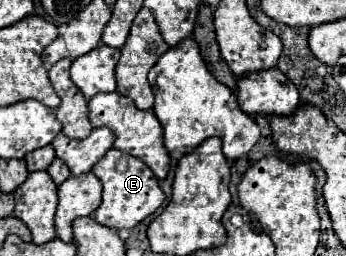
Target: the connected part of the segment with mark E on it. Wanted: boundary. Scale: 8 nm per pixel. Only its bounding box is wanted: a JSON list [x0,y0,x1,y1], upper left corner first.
[92,149,166,229]

